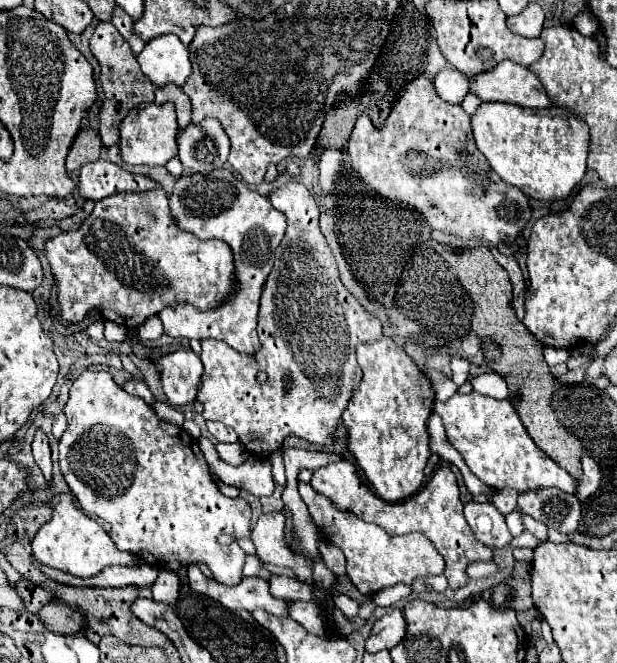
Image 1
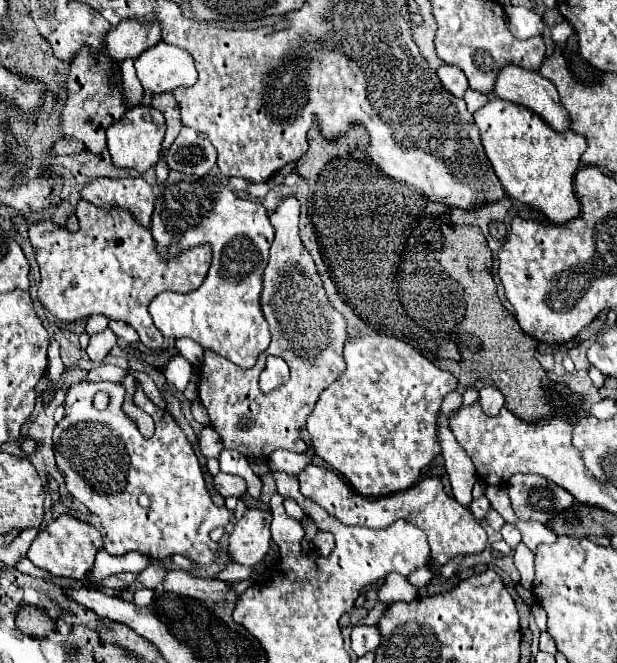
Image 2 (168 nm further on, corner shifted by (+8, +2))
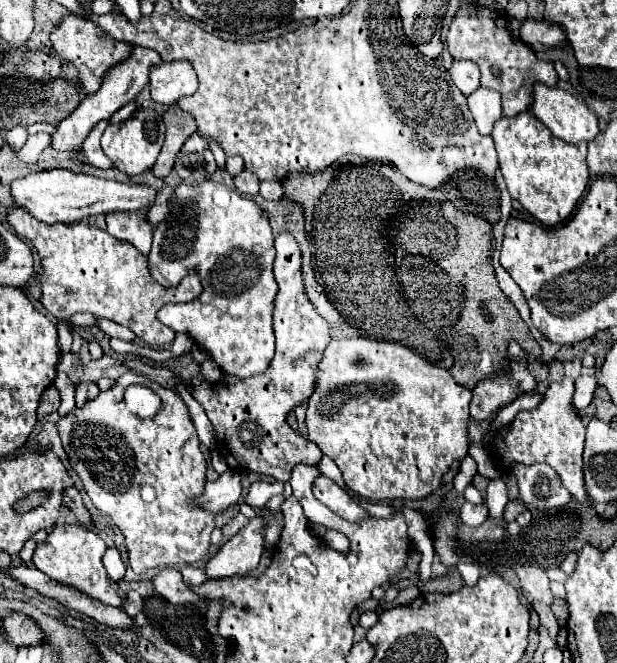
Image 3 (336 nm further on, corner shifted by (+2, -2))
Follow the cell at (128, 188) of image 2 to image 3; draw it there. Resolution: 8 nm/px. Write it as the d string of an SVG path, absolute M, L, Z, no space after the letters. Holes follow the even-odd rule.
M145 210L137 212L113 212L107 214L107 232L115 236L117 240L131 242L141 254L149 254L151 250L151 238L153 238L153 228L145 220Z

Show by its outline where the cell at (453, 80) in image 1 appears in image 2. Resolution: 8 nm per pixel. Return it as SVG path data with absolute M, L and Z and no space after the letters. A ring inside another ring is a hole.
M443 64L443 66L437 70L437 76L439 76L441 84L445 86L445 90L449 90L449 92L451 92L453 96L457 96L457 98L463 96L463 92L469 88L463 70L457 68L457 66Z

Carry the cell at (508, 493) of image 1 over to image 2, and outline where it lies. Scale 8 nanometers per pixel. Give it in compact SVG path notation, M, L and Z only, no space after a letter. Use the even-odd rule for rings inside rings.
M481 496L481 498L473 500L469 508L471 508L471 514L473 514L477 520L483 520L485 514L491 510L491 502L489 502L487 496Z

